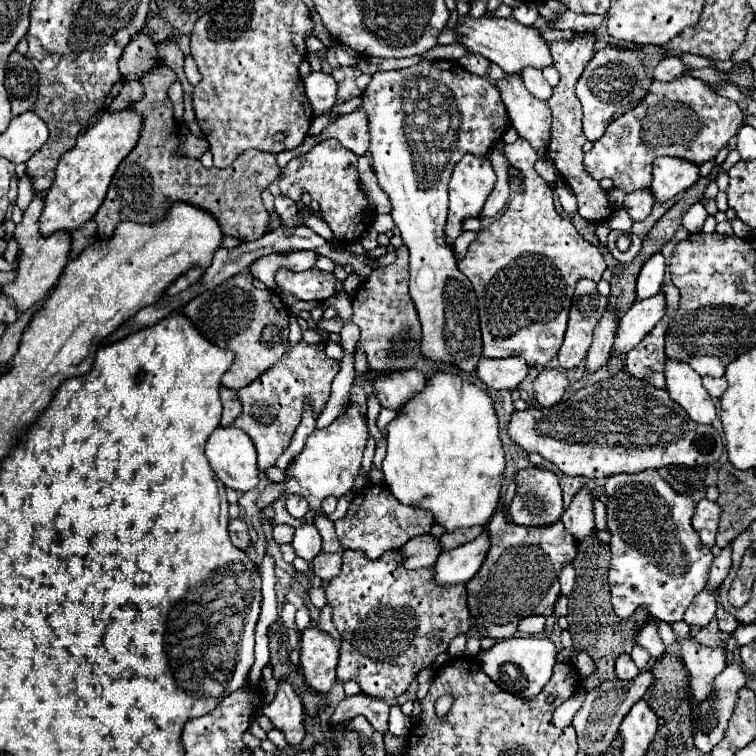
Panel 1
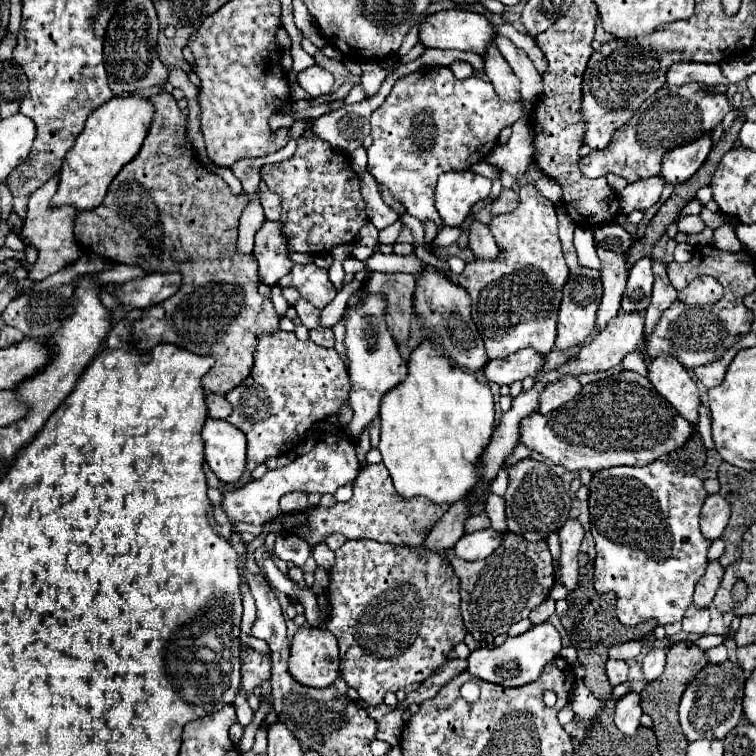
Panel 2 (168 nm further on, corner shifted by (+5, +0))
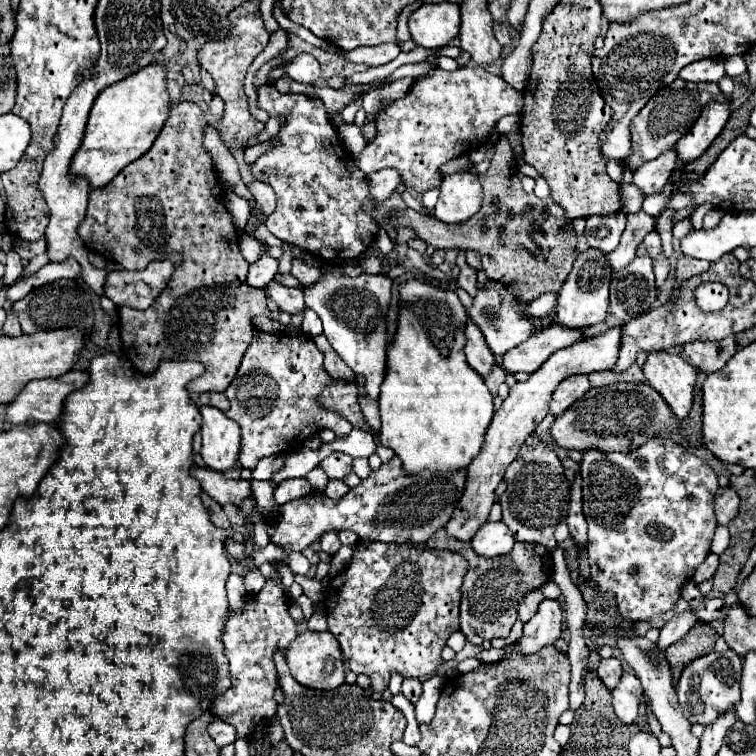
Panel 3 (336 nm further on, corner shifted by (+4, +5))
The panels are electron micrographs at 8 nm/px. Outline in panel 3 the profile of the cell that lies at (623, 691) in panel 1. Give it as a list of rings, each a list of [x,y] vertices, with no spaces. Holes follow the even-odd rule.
[[[685,610],[681,614],[675,614],[659,632],[659,648],[667,650],[667,646],[671,646],[673,642],[677,642],[693,624],[697,622],[697,616],[691,610]]]

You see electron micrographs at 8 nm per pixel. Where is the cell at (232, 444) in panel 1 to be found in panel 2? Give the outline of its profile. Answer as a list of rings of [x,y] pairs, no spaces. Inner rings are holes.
[[[206,419],[202,429],[206,463],[224,483],[238,483],[246,469],[246,439],[228,421]]]

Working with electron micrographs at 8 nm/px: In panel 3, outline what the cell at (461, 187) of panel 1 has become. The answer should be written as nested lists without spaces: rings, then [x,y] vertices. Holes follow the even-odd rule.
[[[473,172],[449,174],[441,182],[441,194],[437,200],[437,218],[447,224],[459,224],[469,220],[481,208],[483,188]]]

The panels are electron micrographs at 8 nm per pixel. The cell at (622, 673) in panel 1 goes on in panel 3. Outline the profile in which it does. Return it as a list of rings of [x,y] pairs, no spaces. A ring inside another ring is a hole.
[[[617,658],[601,660],[601,664],[599,664],[599,668],[597,668],[599,680],[601,680],[609,690],[613,690],[613,688],[617,686],[621,674],[623,674],[623,668],[621,668],[621,662],[619,662]]]

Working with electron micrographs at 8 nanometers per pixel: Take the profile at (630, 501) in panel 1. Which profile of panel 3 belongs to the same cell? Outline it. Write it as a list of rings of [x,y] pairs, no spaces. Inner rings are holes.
[[[653,436],[639,450],[627,452],[627,454],[623,454],[623,452],[609,452],[609,454],[605,454],[601,450],[585,450],[583,452],[583,460],[581,460],[581,478],[583,478],[583,514],[585,514],[585,520],[589,524],[589,566],[591,566],[591,576],[599,584],[599,590],[615,594],[619,612],[623,614],[623,618],[627,618],[631,622],[643,622],[643,620],[649,620],[655,614],[671,610],[675,606],[675,602],[679,600],[681,586],[693,576],[695,568],[709,554],[711,538],[713,538],[713,532],[717,528],[717,526],[713,526],[713,522],[717,522],[715,520],[715,512],[713,512],[713,498],[715,498],[717,488],[719,488],[717,474],[709,468],[707,462],[703,462],[699,456],[687,452],[679,442],[675,442],[671,438]],[[645,452],[649,452],[649,456],[647,456],[649,464],[645,468],[641,468],[639,462],[637,462],[637,456],[643,456]],[[635,568],[639,568],[637,574],[633,574]]]

